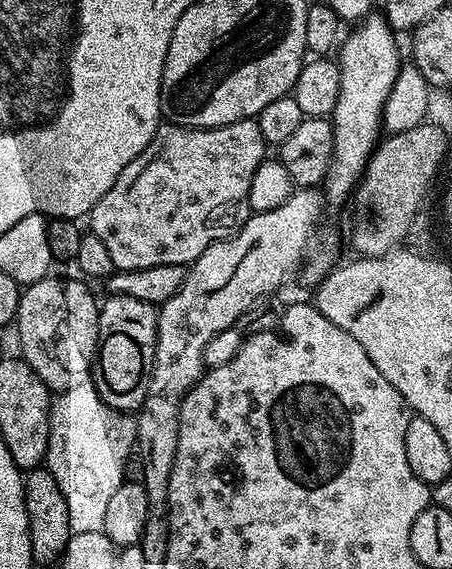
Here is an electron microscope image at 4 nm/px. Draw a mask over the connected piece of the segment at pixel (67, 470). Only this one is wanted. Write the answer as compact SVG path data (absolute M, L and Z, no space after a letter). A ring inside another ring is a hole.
M92 383L62 389L49 406L49 442L44 468L55 475L67 499L70 534L102 531L107 502L126 480L125 464L137 444L137 422L128 413L112 409Z

